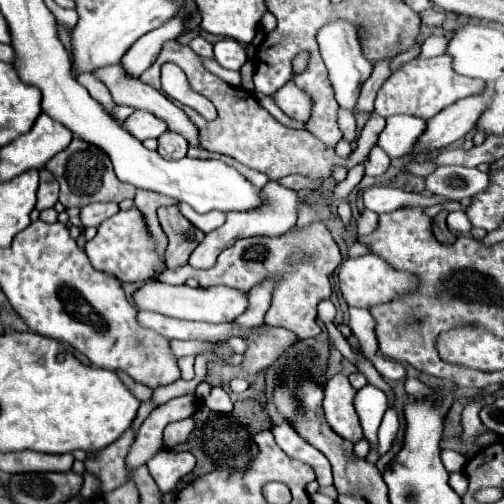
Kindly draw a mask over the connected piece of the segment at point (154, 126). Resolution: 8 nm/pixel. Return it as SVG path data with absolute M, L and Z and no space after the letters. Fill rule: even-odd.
M134 111L124 123L122 127L134 135L138 141L144 141L144 139L150 139L150 137L158 137L160 133L166 131L164 127L164 121L152 117L148 111Z

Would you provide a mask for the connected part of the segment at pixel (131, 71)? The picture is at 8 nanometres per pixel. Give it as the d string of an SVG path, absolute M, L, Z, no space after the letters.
M174 17L170 21L166 21L162 27L142 35L122 57L120 65L124 67L126 75L138 79L142 75L142 71L146 71L154 61L156 55L160 53L160 47L164 41L168 39L176 39L178 35L182 35L186 29L184 17Z

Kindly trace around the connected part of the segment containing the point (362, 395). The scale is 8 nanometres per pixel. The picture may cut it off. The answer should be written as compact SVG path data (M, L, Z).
M366 385L362 387L356 397L354 397L354 407L356 407L356 413L360 417L360 423L362 423L362 429L364 429L364 435L368 437L368 441L372 443L372 449L370 453L366 455L366 459L370 459L372 463L378 461L378 455L376 455L376 433L378 433L378 425L382 421L382 415L384 411L388 409L388 401L386 401L386 395L374 387L374 385Z

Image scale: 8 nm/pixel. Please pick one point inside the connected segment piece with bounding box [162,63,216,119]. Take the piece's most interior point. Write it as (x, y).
(174, 81)

